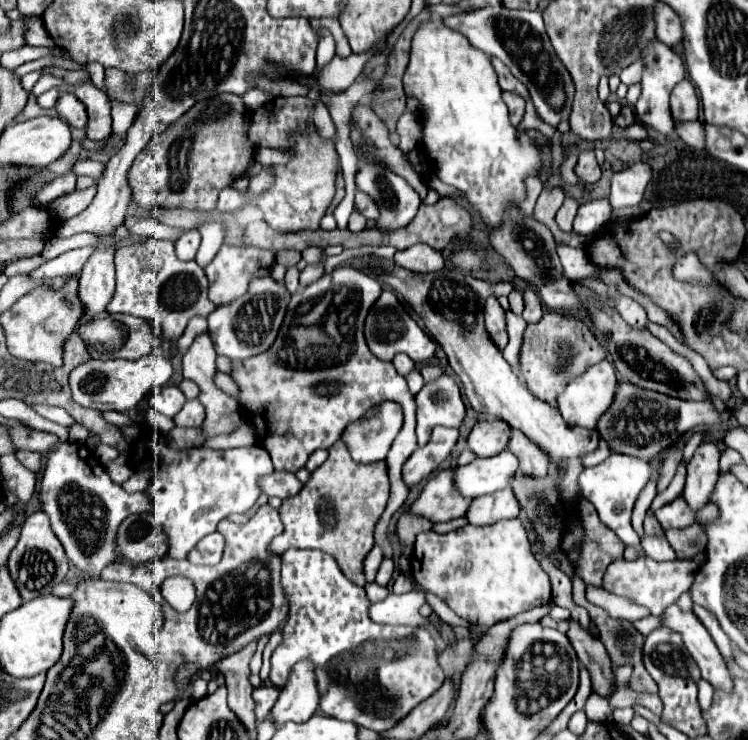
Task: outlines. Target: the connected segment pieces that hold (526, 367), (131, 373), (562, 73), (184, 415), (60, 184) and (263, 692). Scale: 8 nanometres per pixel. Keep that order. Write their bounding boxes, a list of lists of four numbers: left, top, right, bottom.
[[520,313,606,407],[70,353,174,411],[442,5,574,125],[174,399,206,427],[37,173,77,207],[252,685,280,721]]

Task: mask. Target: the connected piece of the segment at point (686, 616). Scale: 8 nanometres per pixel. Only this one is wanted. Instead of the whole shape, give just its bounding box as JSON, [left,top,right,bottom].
[660,605,732,689]

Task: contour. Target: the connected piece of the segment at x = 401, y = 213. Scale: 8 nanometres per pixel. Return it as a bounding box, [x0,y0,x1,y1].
[356,153,422,231]

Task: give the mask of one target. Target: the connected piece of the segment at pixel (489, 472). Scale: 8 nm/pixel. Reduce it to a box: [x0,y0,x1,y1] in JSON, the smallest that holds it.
[456,451,518,499]

